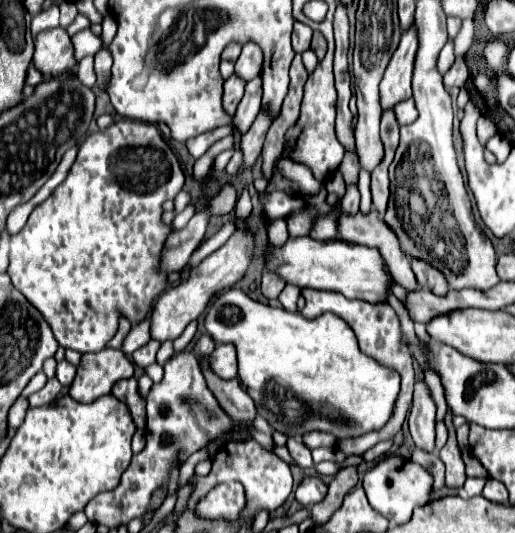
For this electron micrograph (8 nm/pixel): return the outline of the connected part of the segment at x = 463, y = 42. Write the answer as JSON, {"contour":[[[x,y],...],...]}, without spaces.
{"contour":[[[464,20],[462,30],[460,30],[460,34],[456,36],[456,40],[454,40],[456,56],[464,56],[464,54],[466,54],[466,50],[468,50],[470,44],[472,44],[472,36],[474,36],[474,24],[472,24],[472,20]]]}

